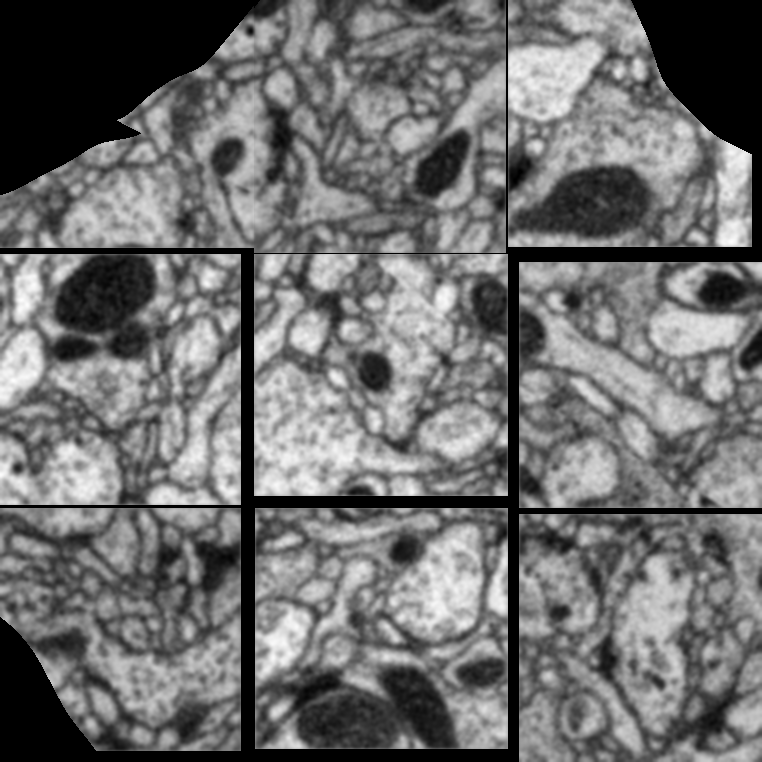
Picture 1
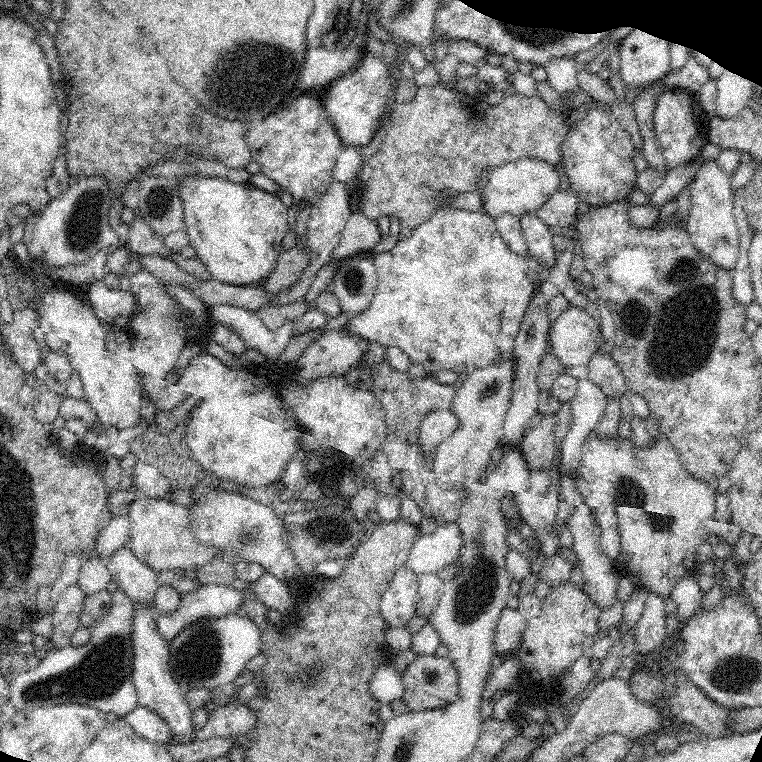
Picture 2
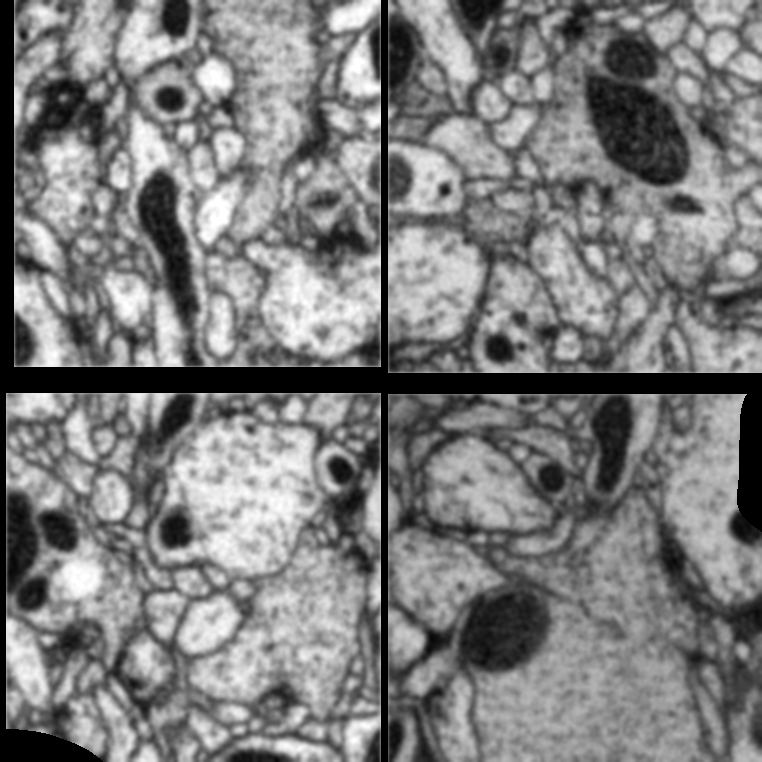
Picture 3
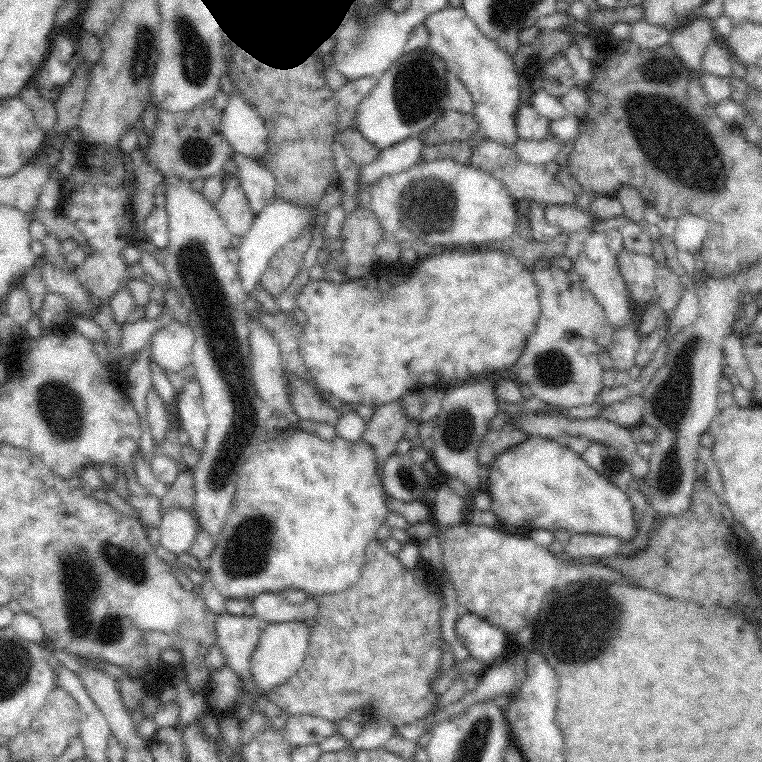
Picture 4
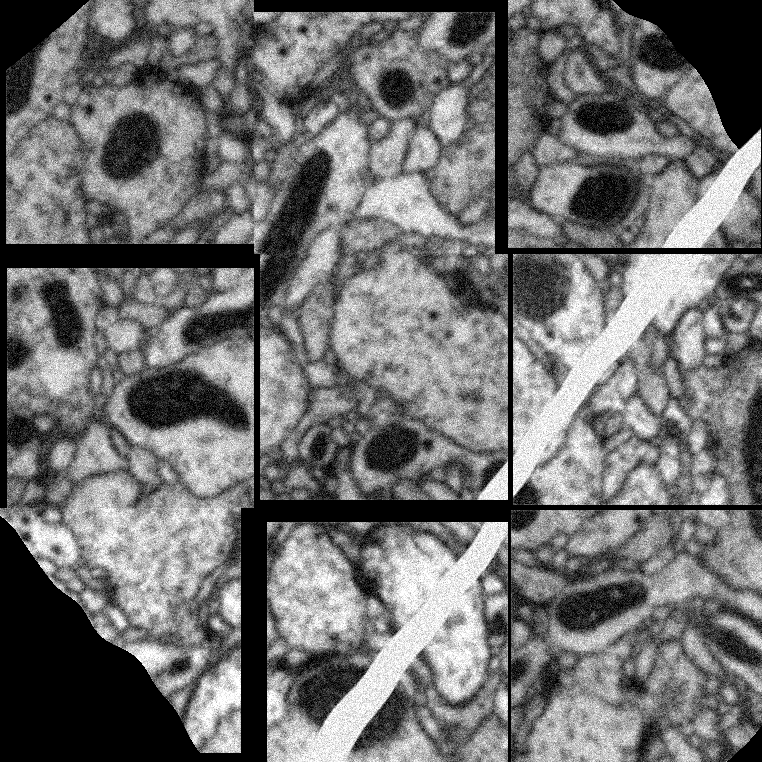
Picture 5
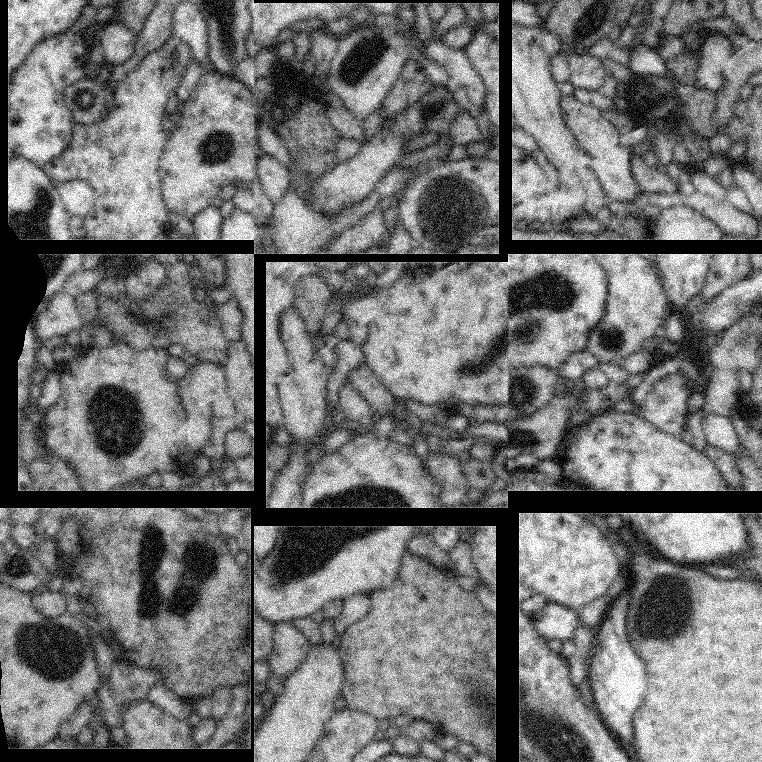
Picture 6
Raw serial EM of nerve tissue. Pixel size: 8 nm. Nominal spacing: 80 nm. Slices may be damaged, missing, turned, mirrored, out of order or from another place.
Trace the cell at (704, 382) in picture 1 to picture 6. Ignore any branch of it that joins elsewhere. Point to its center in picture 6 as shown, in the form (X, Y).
(600, 138)

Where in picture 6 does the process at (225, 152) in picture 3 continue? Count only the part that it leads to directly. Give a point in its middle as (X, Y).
(274, 177)

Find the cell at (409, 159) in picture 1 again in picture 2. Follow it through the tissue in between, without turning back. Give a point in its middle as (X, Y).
(415, 750)

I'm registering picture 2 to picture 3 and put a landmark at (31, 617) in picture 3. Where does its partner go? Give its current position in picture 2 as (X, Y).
(691, 249)

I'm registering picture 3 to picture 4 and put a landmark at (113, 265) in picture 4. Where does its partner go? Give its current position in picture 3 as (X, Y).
(75, 204)

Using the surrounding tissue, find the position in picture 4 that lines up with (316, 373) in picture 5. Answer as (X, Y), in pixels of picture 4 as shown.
(347, 431)

